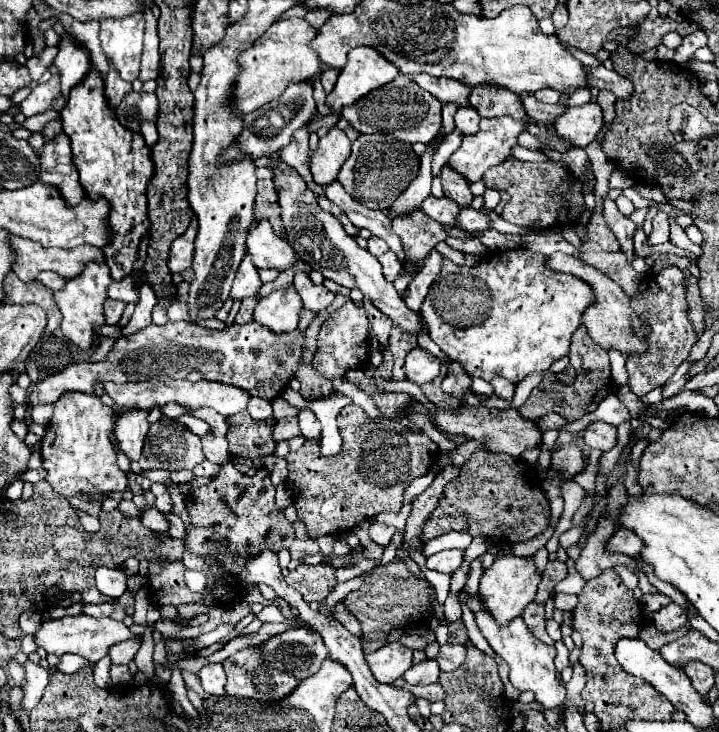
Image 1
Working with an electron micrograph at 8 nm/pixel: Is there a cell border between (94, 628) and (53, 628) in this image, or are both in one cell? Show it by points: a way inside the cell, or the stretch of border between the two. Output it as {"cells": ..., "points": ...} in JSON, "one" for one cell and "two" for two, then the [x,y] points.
{"cells":"one","points":[[76,626]]}

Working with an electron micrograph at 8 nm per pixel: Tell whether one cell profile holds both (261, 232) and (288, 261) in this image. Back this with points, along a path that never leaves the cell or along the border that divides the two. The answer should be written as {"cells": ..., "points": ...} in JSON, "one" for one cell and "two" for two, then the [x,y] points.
{"cells":"one","points":[[274,249]]}

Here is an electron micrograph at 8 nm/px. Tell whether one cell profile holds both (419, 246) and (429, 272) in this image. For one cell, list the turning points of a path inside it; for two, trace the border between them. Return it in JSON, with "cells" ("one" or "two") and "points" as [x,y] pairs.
{"cells":"two","points":[[418,268],[425,263],[426,257],[429,257],[430,251],[433,248],[435,248]]}

